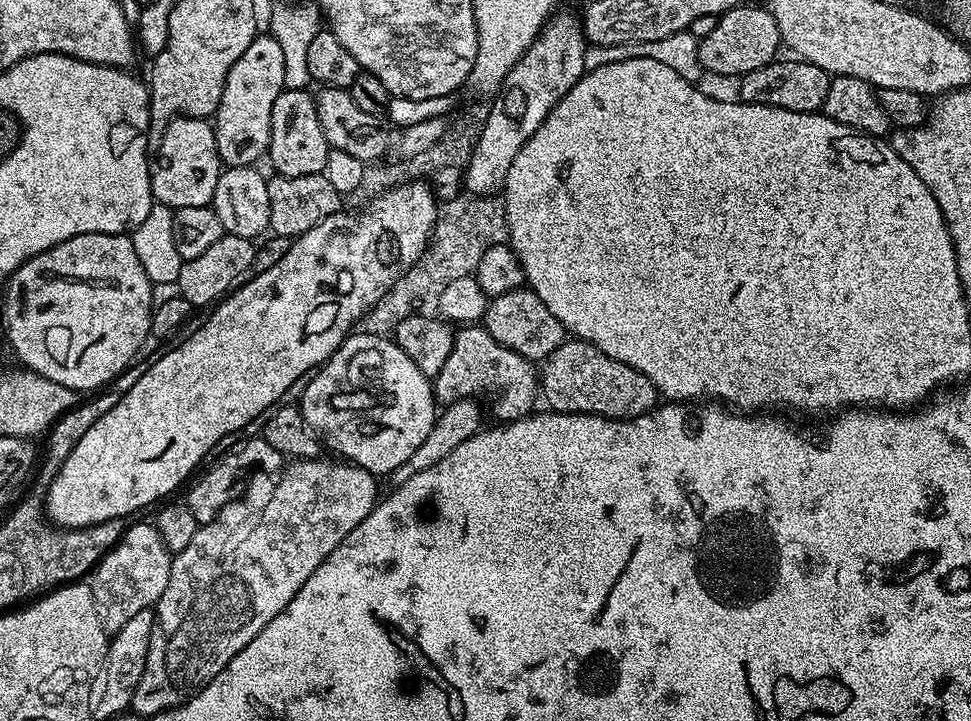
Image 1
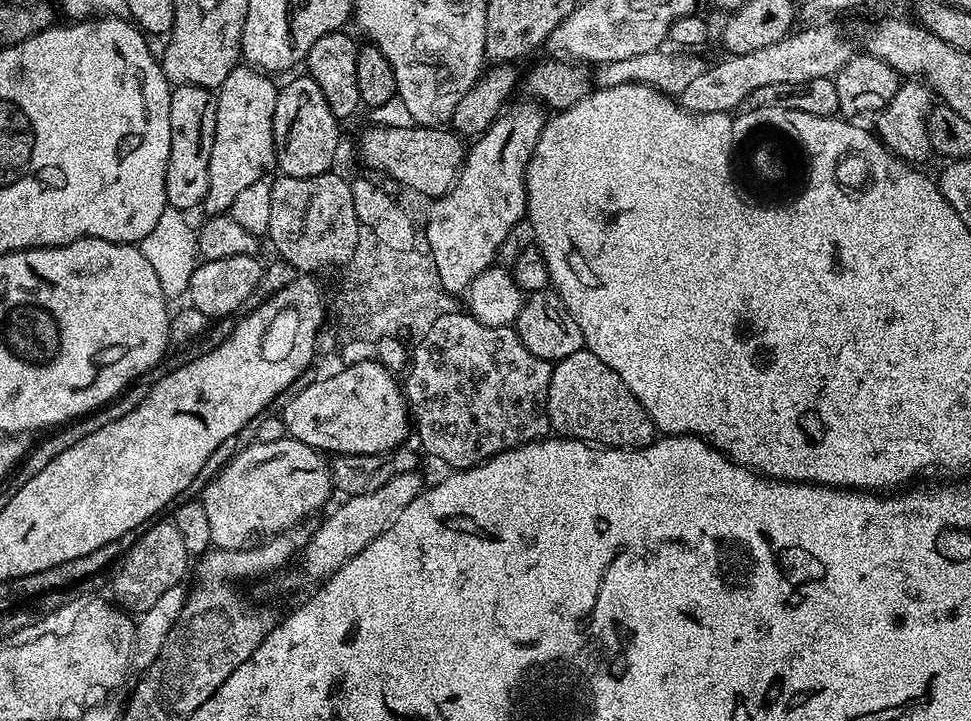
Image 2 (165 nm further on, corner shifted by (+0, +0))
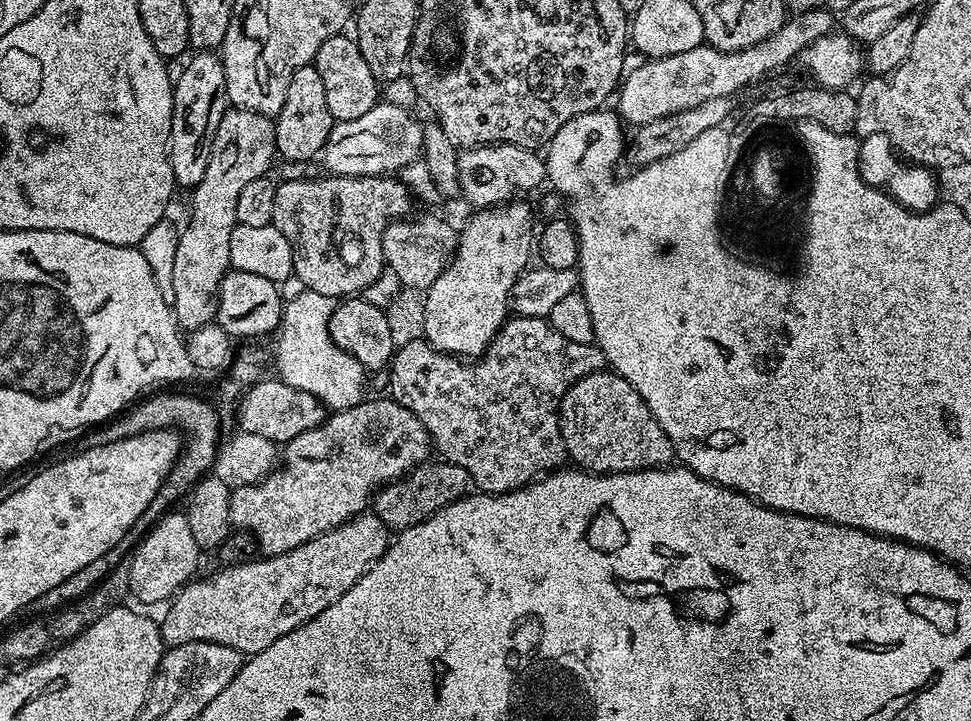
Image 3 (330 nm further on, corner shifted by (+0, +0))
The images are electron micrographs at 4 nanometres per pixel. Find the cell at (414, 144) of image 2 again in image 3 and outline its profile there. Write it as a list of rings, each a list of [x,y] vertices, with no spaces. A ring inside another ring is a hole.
[[[513,144],[476,145],[463,149],[457,160],[460,194],[475,209],[507,203],[520,192],[528,192],[547,179],[547,163],[537,151]]]

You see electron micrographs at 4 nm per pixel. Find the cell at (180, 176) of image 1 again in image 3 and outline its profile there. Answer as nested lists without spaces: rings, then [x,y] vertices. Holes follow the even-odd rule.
[[[197,51],[187,57],[188,65],[175,77],[172,85],[172,117],[168,157],[177,185],[191,190],[206,175],[206,162],[214,146],[214,130],[222,122],[230,105],[226,94],[226,74],[223,59],[215,51]],[[194,55],[194,56],[192,56]],[[192,56],[192,57],[191,57]]]

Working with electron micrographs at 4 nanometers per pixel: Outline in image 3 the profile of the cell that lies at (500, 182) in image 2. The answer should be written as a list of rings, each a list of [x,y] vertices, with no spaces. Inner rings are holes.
[[[507,202],[496,207],[473,211],[473,216],[459,229],[455,256],[438,275],[437,280],[426,289],[424,302],[423,339],[439,352],[461,358],[479,358],[490,346],[500,327],[510,316],[512,287],[529,267],[528,255],[534,252],[534,228],[532,232],[532,208],[528,204]]]

